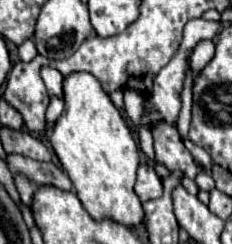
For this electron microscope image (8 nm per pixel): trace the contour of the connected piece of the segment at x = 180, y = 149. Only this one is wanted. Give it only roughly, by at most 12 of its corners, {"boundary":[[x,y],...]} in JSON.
{"boundary":[[157,124],[157,164],[195,178],[201,168],[183,146],[175,126]]}

